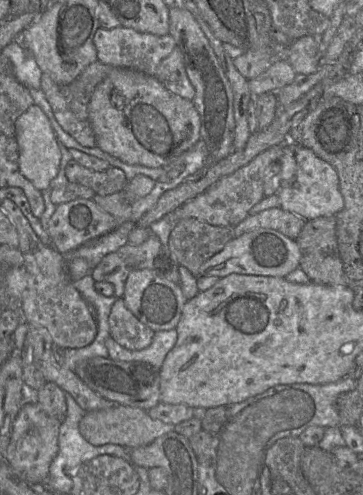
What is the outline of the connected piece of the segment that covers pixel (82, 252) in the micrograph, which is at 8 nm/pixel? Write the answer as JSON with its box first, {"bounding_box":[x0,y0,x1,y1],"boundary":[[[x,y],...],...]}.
{"bounding_box":[62,221,135,267],"boundary":[[[126,221],[120,224],[112,232],[101,236],[95,240],[89,241],[81,247],[67,253],[62,254],[67,261],[74,258],[83,258],[87,260],[90,267],[95,267],[101,259],[112,252],[115,252],[128,243],[128,235],[135,227],[135,222]]]}

